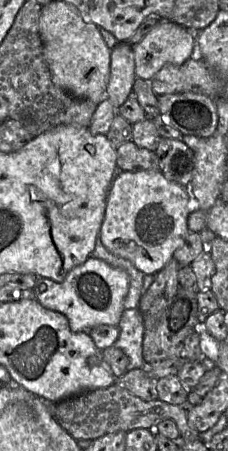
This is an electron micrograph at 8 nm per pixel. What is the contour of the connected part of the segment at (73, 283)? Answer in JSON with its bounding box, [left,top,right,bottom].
[32,256,129,332]

